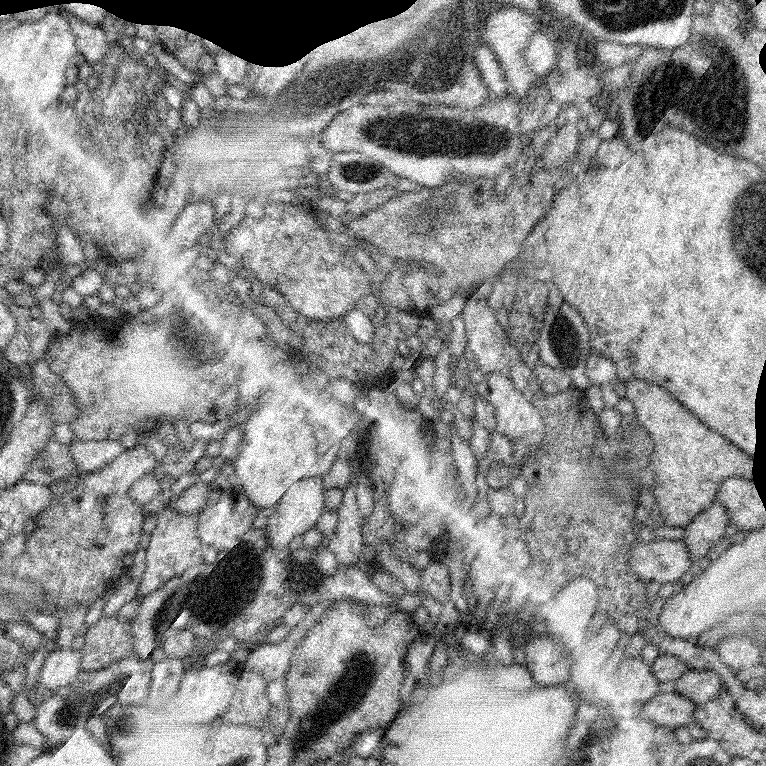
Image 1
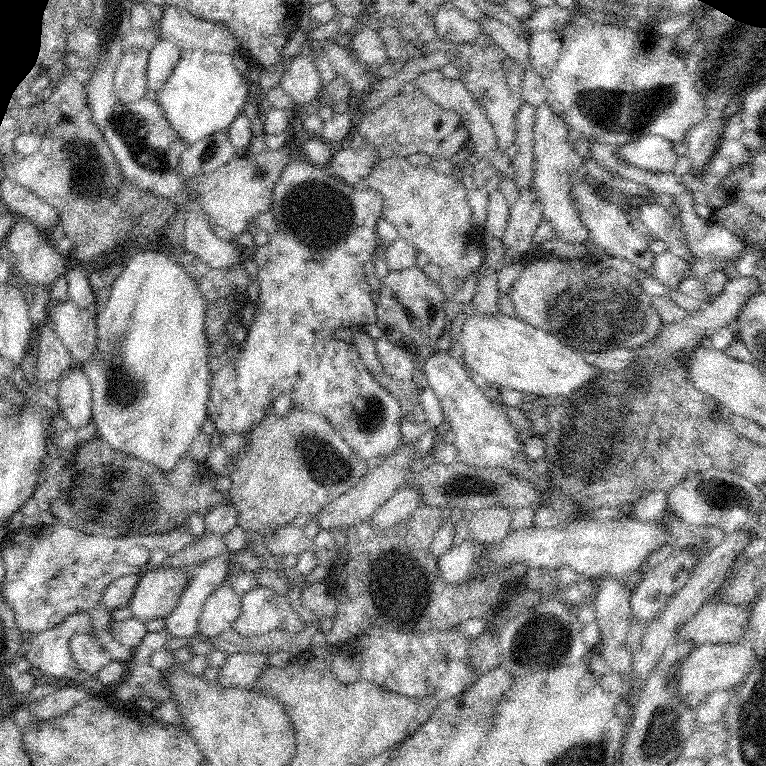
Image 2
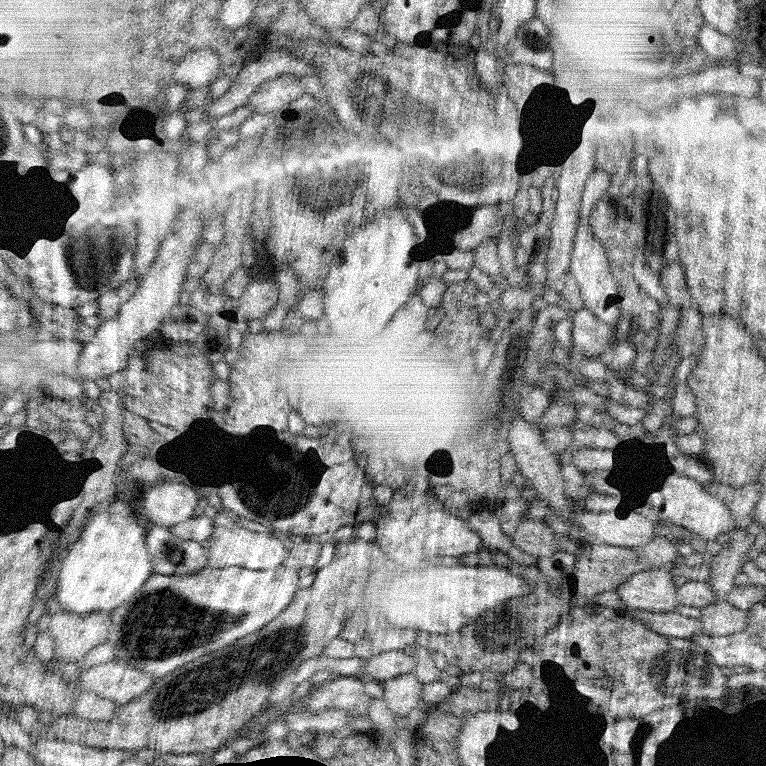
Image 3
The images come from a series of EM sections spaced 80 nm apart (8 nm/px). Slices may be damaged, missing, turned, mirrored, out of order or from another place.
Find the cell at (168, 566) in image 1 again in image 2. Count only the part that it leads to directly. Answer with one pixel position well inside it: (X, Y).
(428, 211)

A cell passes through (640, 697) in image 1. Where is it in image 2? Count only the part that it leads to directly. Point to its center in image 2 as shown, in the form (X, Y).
(159, 589)

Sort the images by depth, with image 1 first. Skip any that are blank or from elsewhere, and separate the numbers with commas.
1, 3, 2

